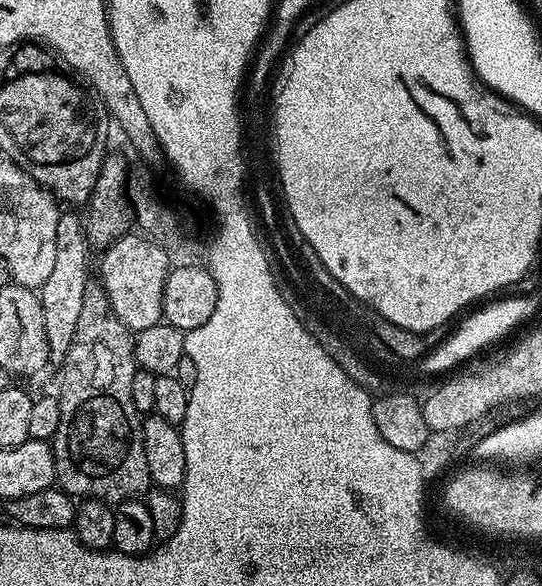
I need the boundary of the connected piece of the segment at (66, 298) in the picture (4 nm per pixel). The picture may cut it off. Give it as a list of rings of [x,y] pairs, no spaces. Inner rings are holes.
[[[67,211],[61,212],[58,235],[54,239],[54,267],[50,270],[46,283],[38,290],[42,303],[42,320],[46,323],[48,356],[56,363],[63,362],[66,351],[70,351],[74,331],[78,331],[82,299],[86,295],[86,287],[90,284],[88,253],[90,254],[90,246],[84,236],[81,218]]]

